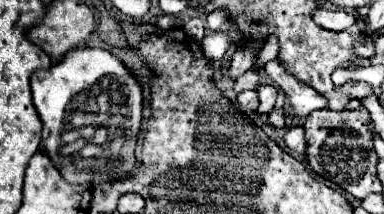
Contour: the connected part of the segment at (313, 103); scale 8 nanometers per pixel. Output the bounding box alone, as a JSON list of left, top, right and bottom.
[265,60,325,116]

